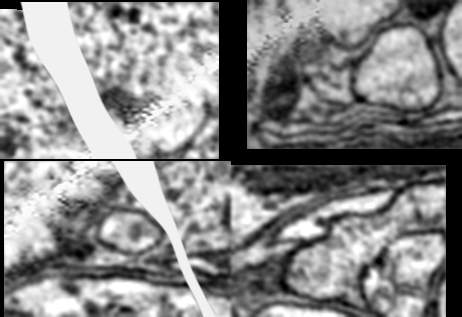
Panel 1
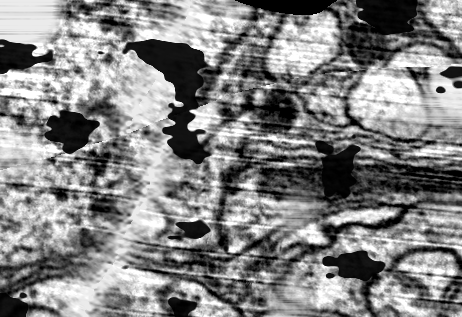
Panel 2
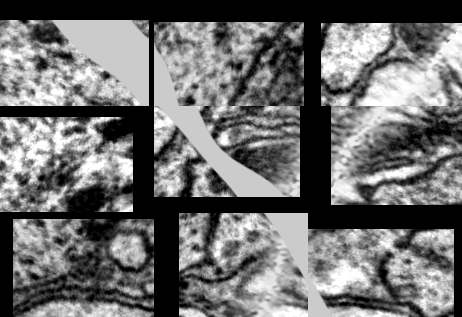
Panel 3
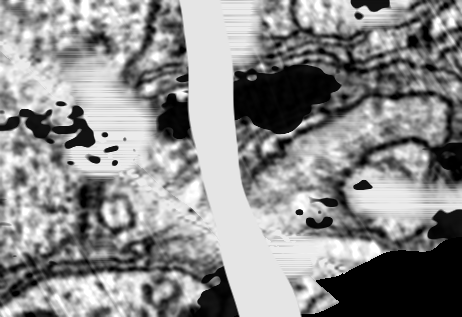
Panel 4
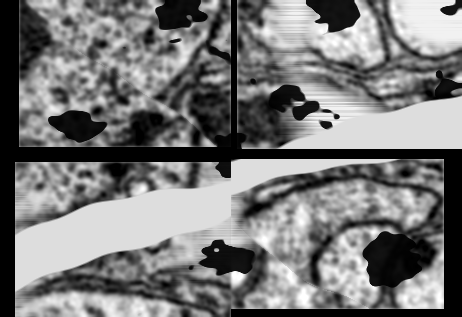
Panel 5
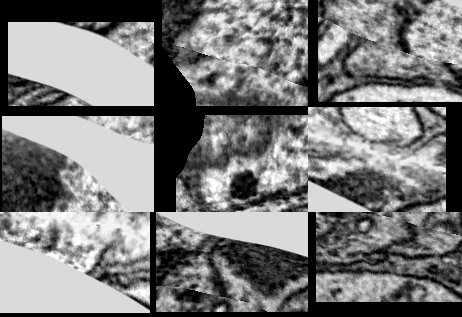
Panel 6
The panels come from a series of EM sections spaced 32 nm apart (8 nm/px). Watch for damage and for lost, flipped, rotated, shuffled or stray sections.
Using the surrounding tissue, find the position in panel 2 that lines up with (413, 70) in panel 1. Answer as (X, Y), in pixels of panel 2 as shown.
(401, 103)

